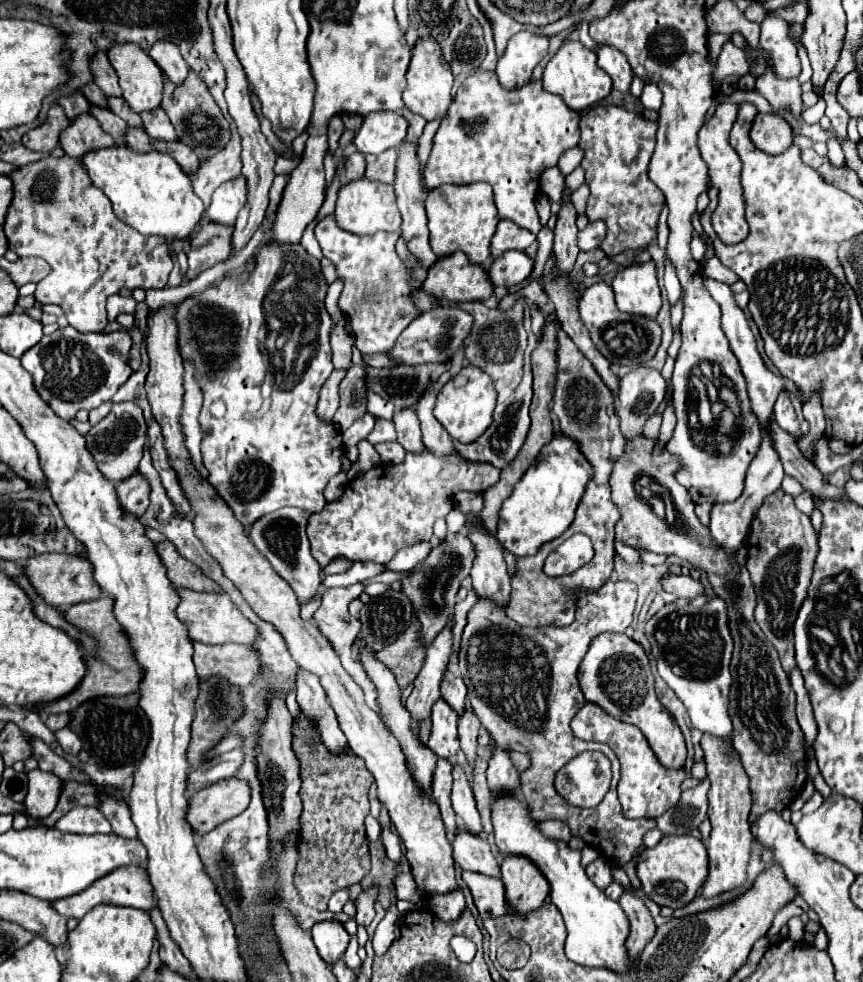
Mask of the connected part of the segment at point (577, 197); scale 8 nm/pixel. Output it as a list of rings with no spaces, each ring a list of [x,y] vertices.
[[[583,183],[583,185],[581,185],[577,191],[573,191],[573,195],[571,195],[571,201],[573,201],[573,205],[575,205],[577,213],[585,213],[587,195],[589,195],[589,187],[587,187],[587,183]]]

